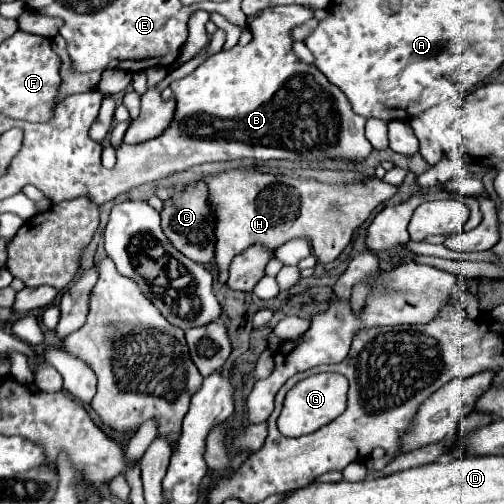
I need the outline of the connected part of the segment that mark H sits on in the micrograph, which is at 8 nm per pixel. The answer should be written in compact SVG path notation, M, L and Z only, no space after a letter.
M228 169L202 175L208 187L208 207L216 219L214 263L220 271L220 283L228 277L230 261L250 245L262 245L276 251L292 239L308 239L316 259L322 265L332 263L352 241L354 231L370 217L370 213L398 193L380 179L360 183L320 183L298 175L264 173L256 169Z

